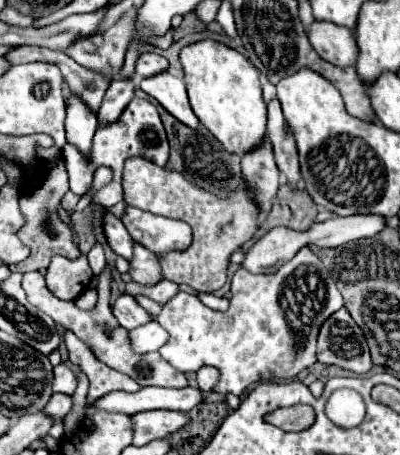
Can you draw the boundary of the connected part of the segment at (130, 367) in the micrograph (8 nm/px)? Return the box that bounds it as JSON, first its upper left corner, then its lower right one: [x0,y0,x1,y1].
[21,271,189,389]

